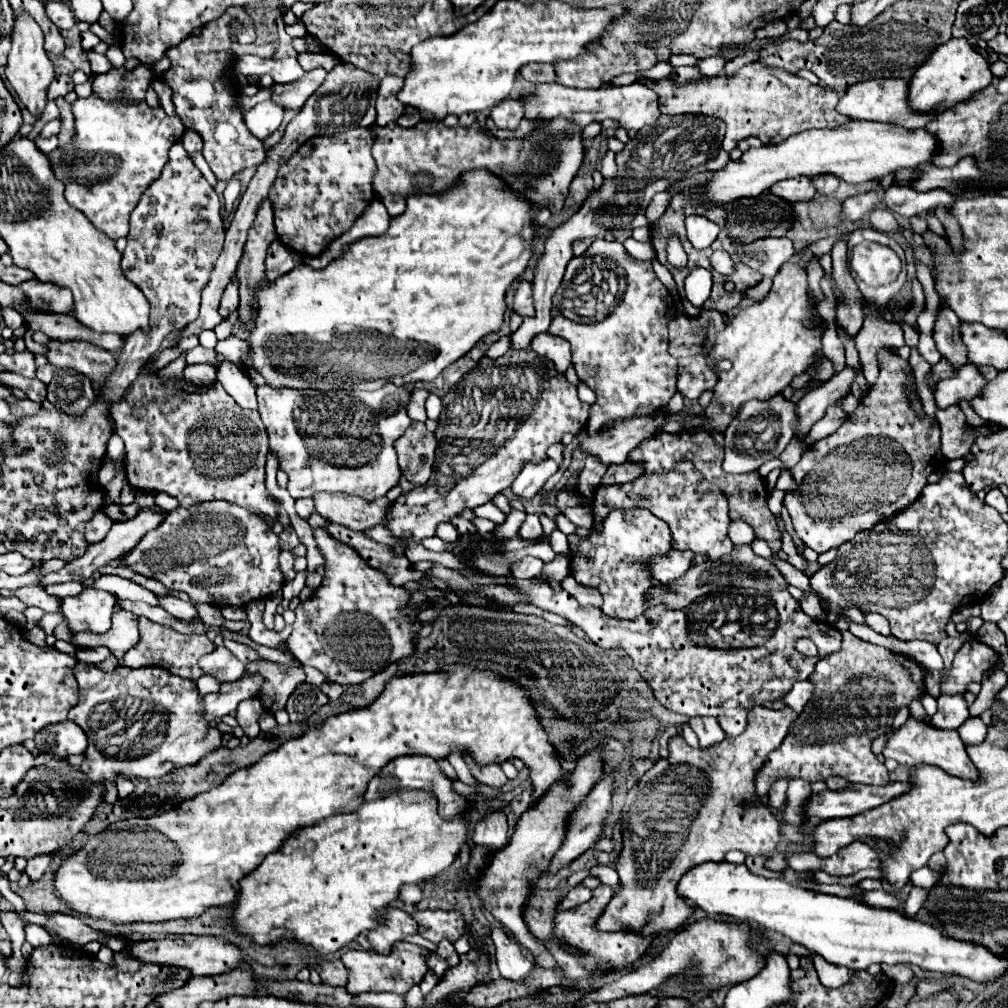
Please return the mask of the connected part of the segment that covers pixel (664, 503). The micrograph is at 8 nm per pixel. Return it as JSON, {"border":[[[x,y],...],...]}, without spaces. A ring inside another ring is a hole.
{"border":[[[680,462],[668,474],[644,474],[630,484],[614,484],[614,486],[600,486],[594,494],[594,522],[600,524],[602,518],[612,508],[648,508],[652,514],[662,518],[672,530],[672,544],[678,550],[692,550],[695,558],[692,566],[704,560],[719,560],[724,554],[730,554],[734,548],[728,538],[728,502],[726,496],[710,482],[698,474],[692,464]],[[626,492],[642,492],[640,498],[630,498]]]}

